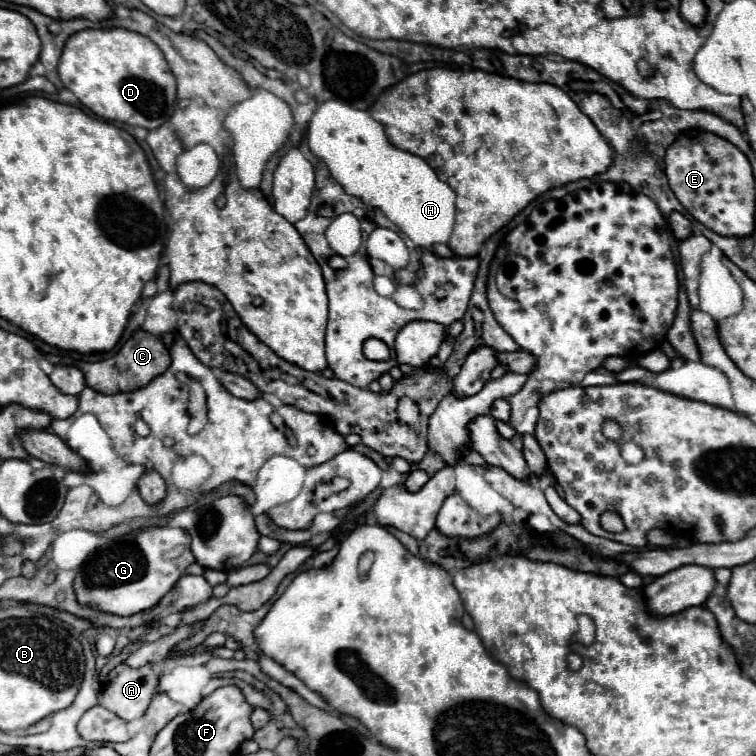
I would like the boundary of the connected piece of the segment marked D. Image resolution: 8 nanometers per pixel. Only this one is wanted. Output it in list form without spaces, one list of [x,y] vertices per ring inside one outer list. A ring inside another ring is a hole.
[[[86,28],[72,34],[62,50],[58,74],[82,104],[104,120],[154,130],[176,108],[176,80],[162,50],[148,36],[126,28]]]

